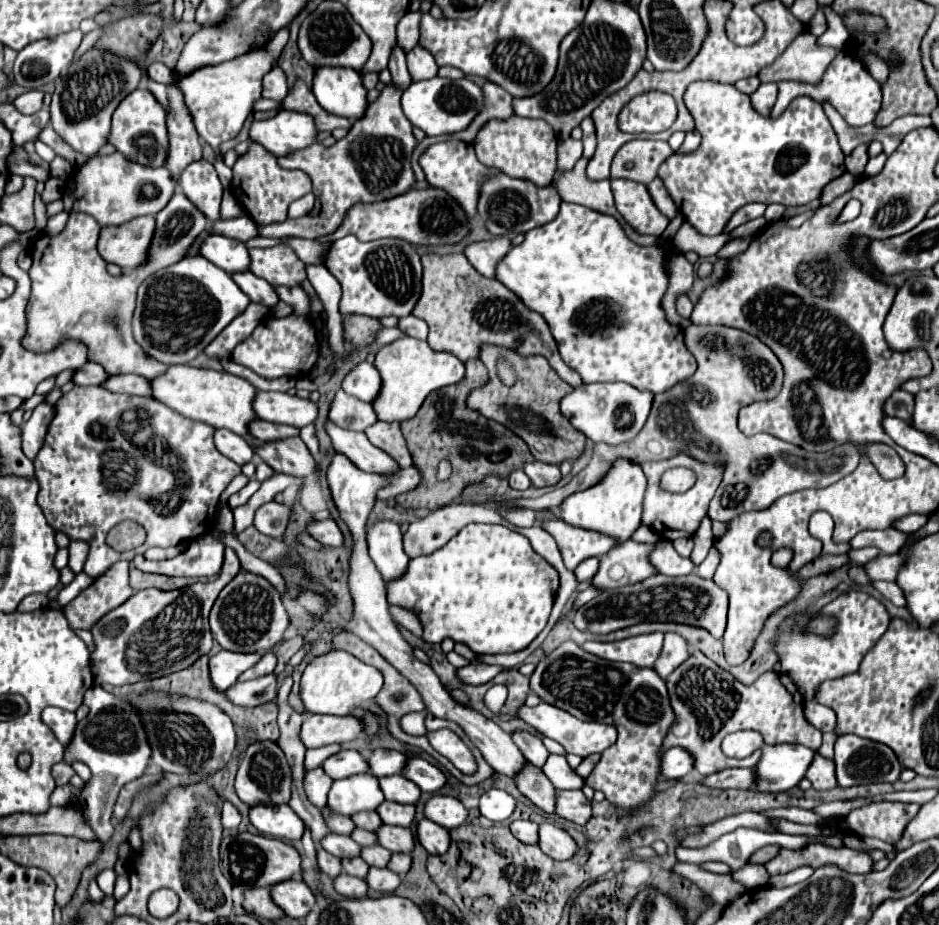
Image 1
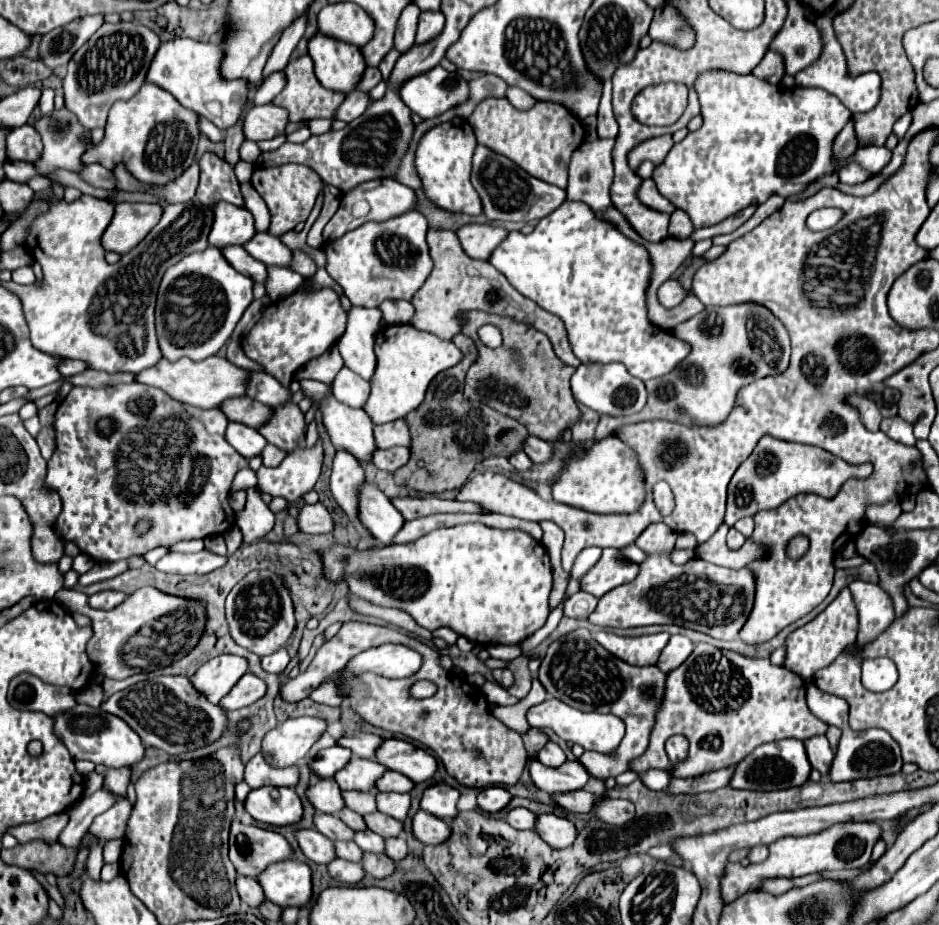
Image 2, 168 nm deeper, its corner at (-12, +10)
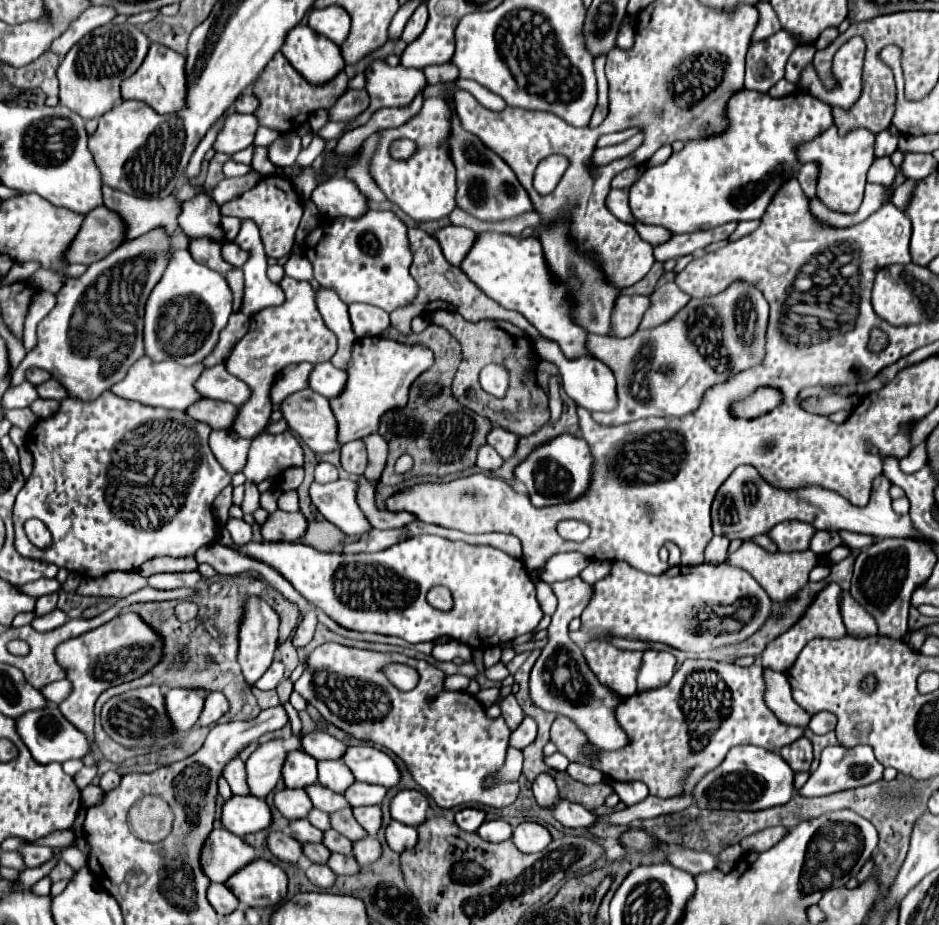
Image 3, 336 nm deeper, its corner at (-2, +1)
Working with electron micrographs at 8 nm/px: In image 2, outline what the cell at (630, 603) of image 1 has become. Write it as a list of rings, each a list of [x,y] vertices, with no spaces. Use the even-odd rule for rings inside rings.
[[[652,523],[644,529],[644,533],[636,539],[636,545],[640,549],[644,549],[648,553],[648,559],[644,563],[640,563],[640,573],[632,583],[620,585],[612,591],[608,591],[606,595],[602,595],[598,599],[598,607],[594,609],[594,613],[588,617],[590,623],[600,625],[600,627],[640,627],[640,625],[664,625],[664,623],[674,623],[674,625],[682,625],[694,631],[702,631],[708,633],[716,639],[736,639],[738,631],[742,629],[744,621],[748,619],[748,613],[752,609],[752,601],[754,601],[754,583],[752,583],[752,573],[748,573],[748,569],[726,569],[726,567],[718,567],[712,563],[706,563],[702,559],[692,559],[684,565],[674,565],[668,559],[668,551],[674,547],[676,543],[676,533],[666,525],[666,523]]]

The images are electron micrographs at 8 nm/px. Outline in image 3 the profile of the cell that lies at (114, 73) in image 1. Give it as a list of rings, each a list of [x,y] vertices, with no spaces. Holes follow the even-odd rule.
[[[128,22],[124,24],[106,24],[94,28],[80,42],[76,42],[70,52],[62,58],[58,66],[60,80],[60,104],[68,106],[84,120],[100,118],[112,110],[114,102],[120,100],[120,82],[130,78],[138,66],[144,62],[150,40],[146,34]]]

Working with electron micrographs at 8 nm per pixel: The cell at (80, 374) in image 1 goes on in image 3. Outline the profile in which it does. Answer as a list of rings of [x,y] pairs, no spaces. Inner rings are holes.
[[[30,368],[30,370],[26,370],[26,380],[30,384],[42,384],[42,382],[50,380],[50,374],[46,374],[46,370],[40,370],[40,368]]]

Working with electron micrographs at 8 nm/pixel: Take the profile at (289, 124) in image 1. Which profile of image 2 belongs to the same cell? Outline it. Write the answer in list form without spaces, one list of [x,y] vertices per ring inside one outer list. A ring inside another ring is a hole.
[[[272,103],[252,107],[244,117],[244,135],[250,141],[274,139],[278,135],[286,135],[288,111],[276,107]]]

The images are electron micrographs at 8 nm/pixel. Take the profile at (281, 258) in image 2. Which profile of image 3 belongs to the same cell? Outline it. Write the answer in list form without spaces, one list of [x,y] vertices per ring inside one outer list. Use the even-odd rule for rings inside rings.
[[[222,244],[222,258],[224,258],[228,264],[232,264],[232,266],[242,268],[242,264],[244,264],[246,258],[248,258],[248,254],[244,254],[236,244]]]

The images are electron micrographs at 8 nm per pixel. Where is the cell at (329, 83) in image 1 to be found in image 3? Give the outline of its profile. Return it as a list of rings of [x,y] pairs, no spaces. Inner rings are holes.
[[[298,24],[286,34],[282,54],[308,82],[314,84],[328,82],[334,74],[344,70],[340,48],[306,24]]]

